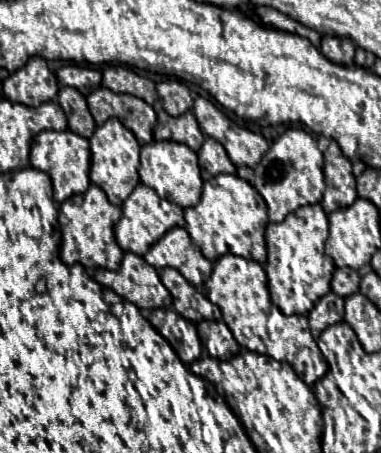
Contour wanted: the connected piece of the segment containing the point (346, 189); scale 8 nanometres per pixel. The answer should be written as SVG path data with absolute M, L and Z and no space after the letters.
M335 141L329 143L327 151L323 153L325 165L325 193L321 199L321 205L325 213L331 213L339 207L347 207L357 199L357 189L355 189L355 175L351 173L351 161L343 155L339 145Z

